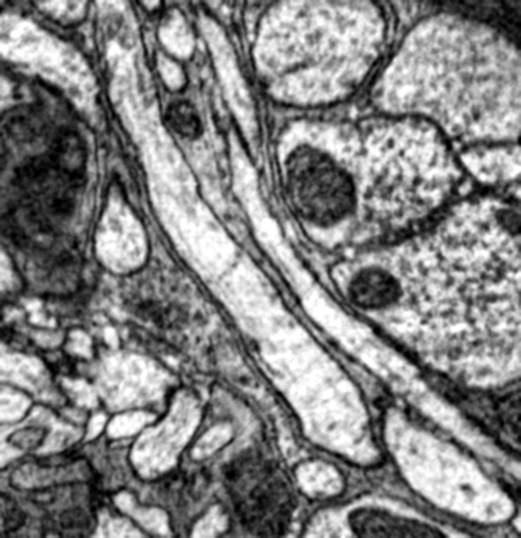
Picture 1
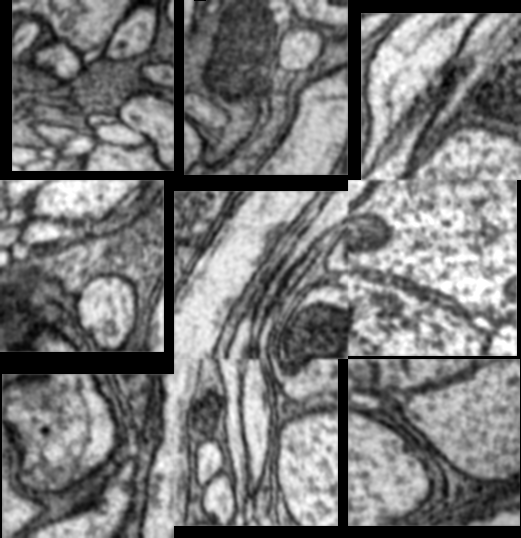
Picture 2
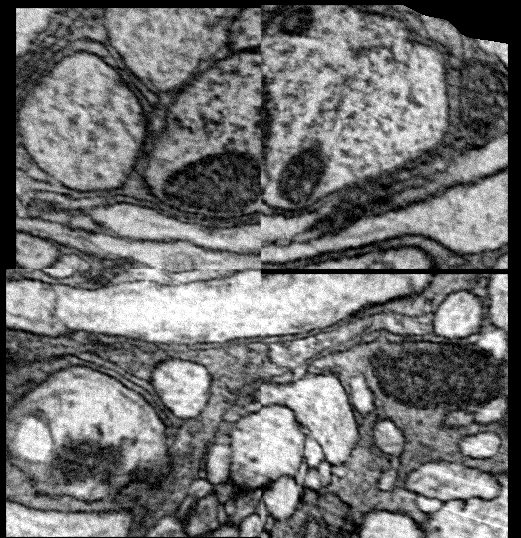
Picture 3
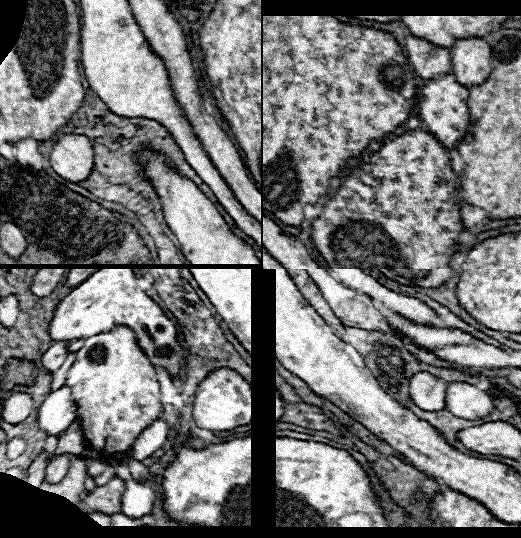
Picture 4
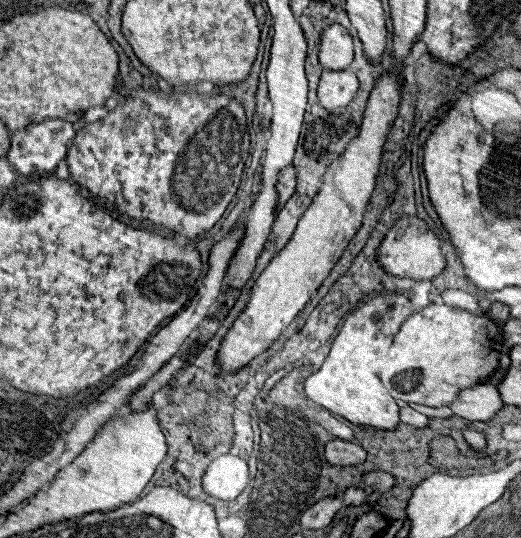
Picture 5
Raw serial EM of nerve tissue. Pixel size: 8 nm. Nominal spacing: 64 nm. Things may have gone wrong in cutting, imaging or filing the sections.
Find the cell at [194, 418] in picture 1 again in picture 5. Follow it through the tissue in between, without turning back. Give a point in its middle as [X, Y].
[349, 384]

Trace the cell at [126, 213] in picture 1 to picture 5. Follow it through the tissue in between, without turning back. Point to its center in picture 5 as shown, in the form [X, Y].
[409, 251]

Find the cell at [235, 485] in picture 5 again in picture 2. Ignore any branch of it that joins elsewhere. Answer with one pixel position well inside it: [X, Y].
[299, 48]

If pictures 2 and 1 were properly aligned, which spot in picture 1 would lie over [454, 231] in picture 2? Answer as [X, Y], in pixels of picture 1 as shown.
[466, 283]

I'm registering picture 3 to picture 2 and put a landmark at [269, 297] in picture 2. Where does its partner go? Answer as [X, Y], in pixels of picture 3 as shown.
[253, 248]

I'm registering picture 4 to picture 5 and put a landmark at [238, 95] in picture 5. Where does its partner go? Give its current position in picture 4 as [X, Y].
[448, 291]

